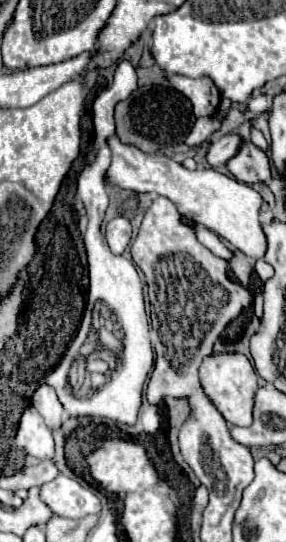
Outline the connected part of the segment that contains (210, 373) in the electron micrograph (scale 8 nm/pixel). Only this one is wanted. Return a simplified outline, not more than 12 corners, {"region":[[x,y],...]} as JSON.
{"region":[[243,354],[207,356],[201,382],[233,426],[251,426],[257,372]]}

